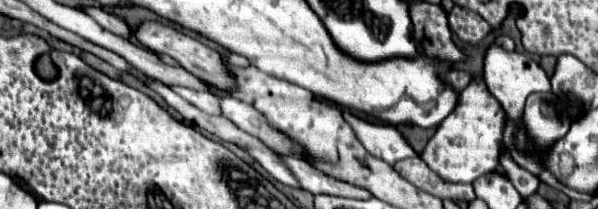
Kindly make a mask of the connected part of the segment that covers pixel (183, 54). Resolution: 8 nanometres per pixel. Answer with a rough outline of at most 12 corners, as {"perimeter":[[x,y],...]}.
{"perimeter":[[142,22],[140,46],[174,58],[200,80],[228,90],[216,50],[160,22]]}

